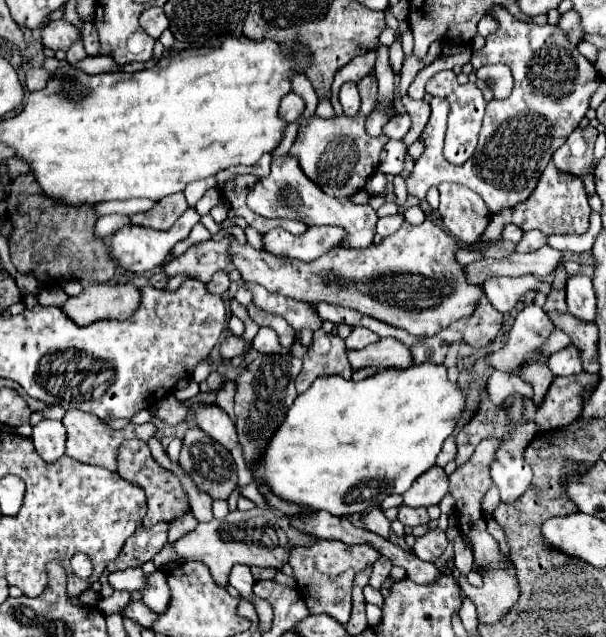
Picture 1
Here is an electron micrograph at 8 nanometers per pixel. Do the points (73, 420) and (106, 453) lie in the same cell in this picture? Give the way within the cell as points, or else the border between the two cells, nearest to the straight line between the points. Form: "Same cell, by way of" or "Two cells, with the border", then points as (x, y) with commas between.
Same cell, by way of (93, 437)

